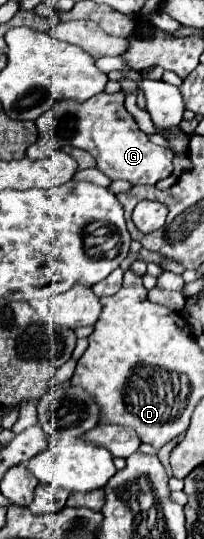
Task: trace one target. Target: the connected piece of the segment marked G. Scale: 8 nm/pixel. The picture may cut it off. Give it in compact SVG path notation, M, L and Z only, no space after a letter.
M122 91L114 95L98 93L86 103L80 103L76 99L60 99L48 113L36 119L36 125L38 141L30 145L26 153L30 159L42 159L50 155L50 151L58 151L64 145L72 145L88 151L96 159L98 169L108 179L124 179L132 185L156 185L160 179L166 179L174 169L174 151L150 143L148 135L138 129L134 117L126 111Z

